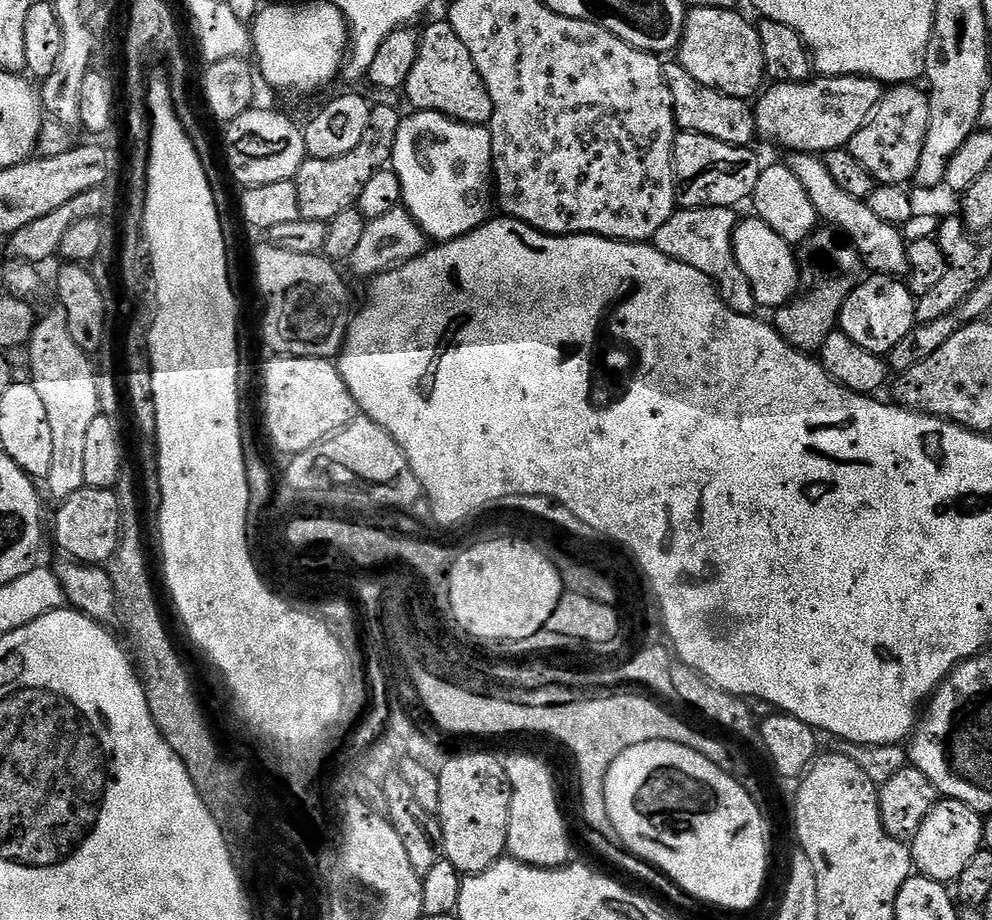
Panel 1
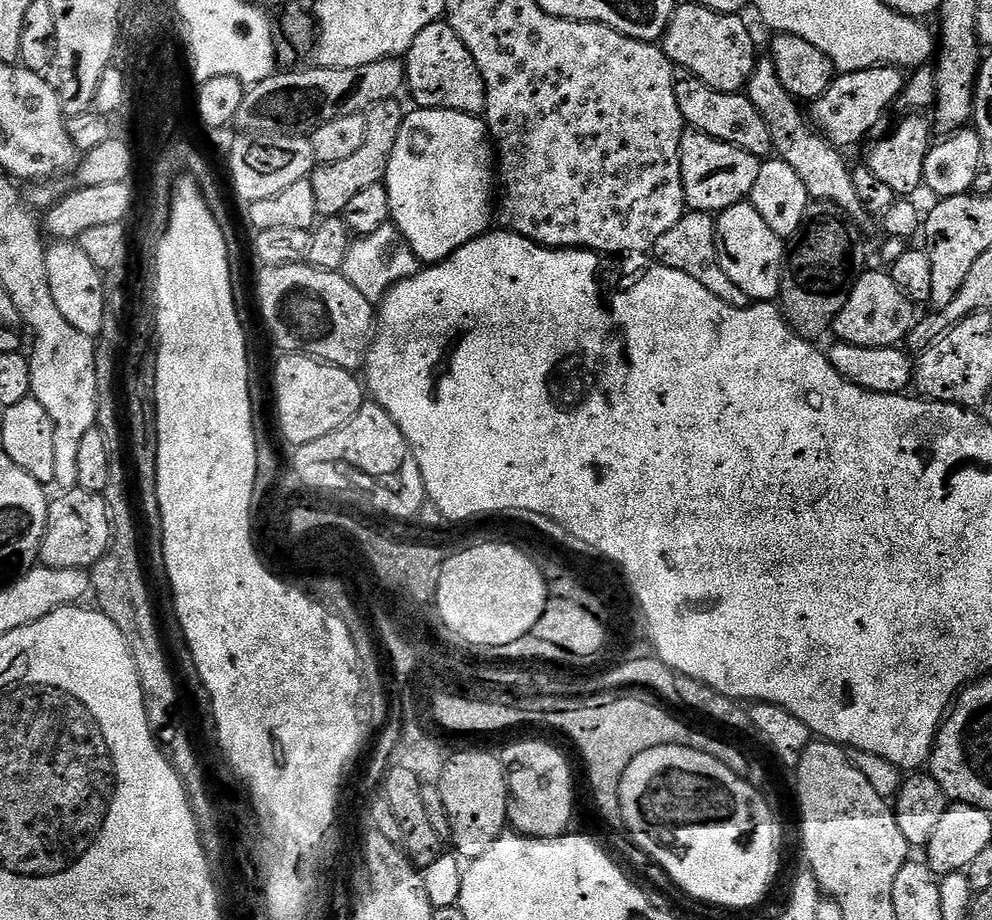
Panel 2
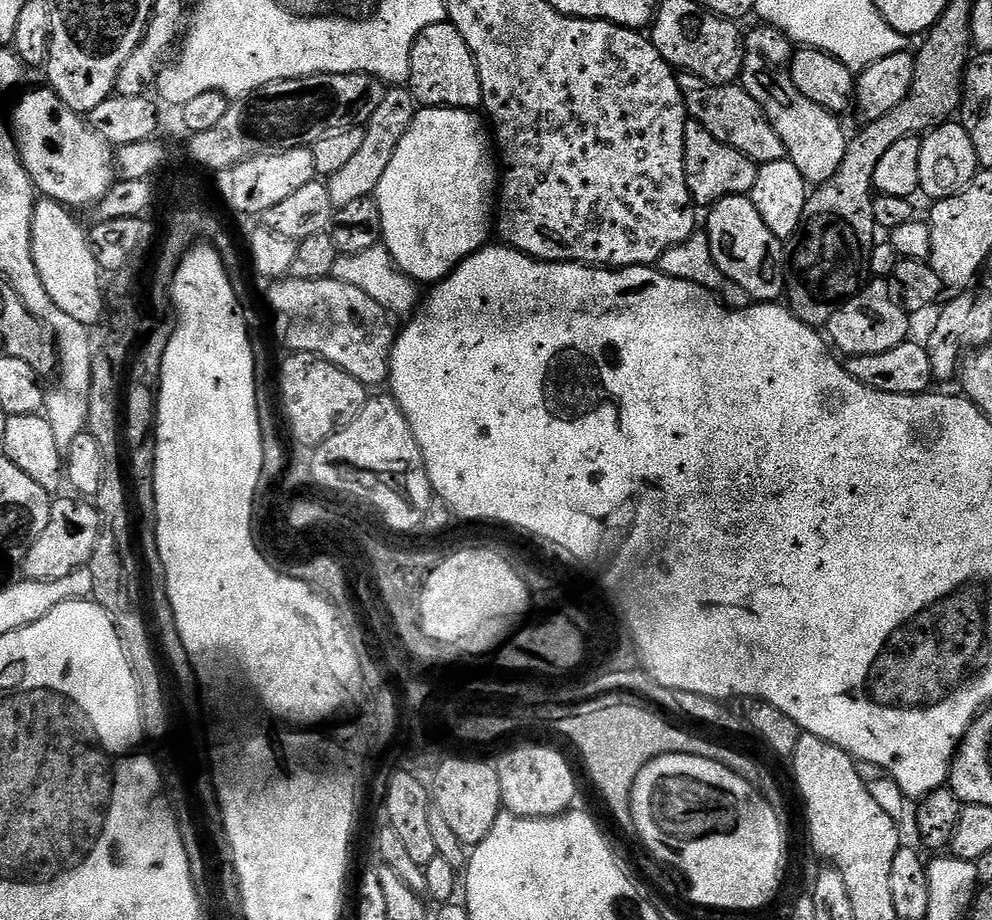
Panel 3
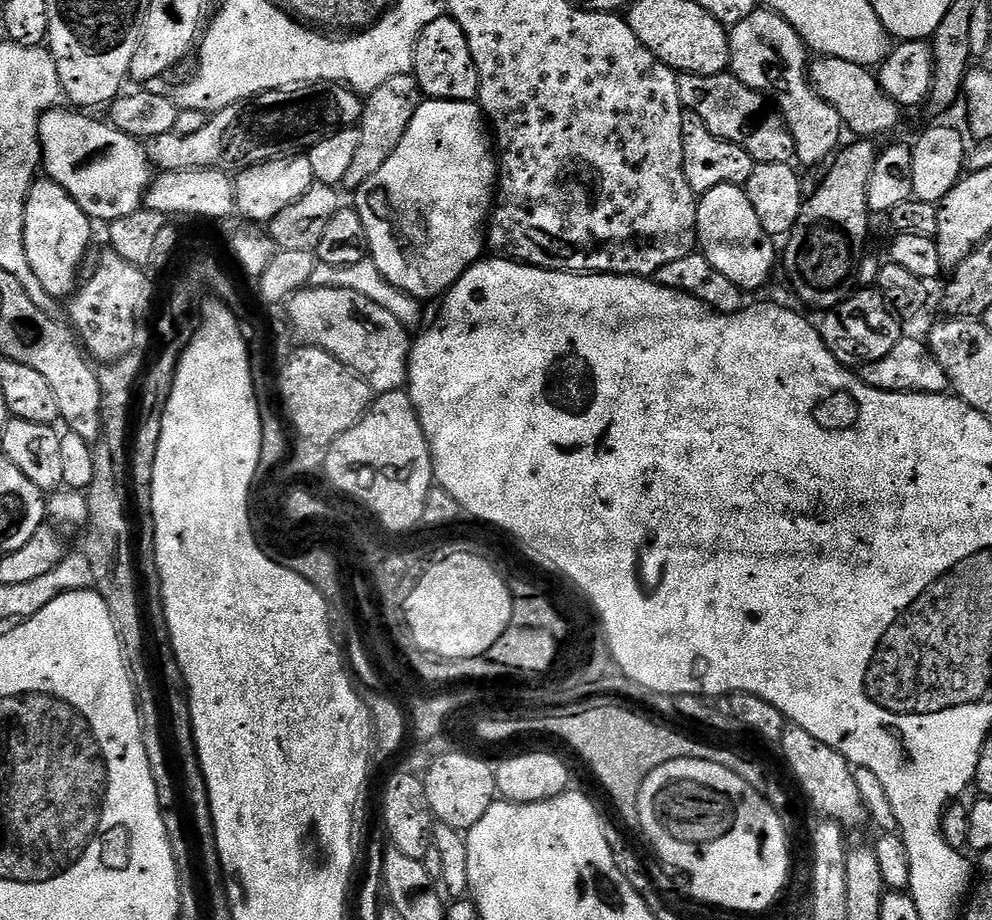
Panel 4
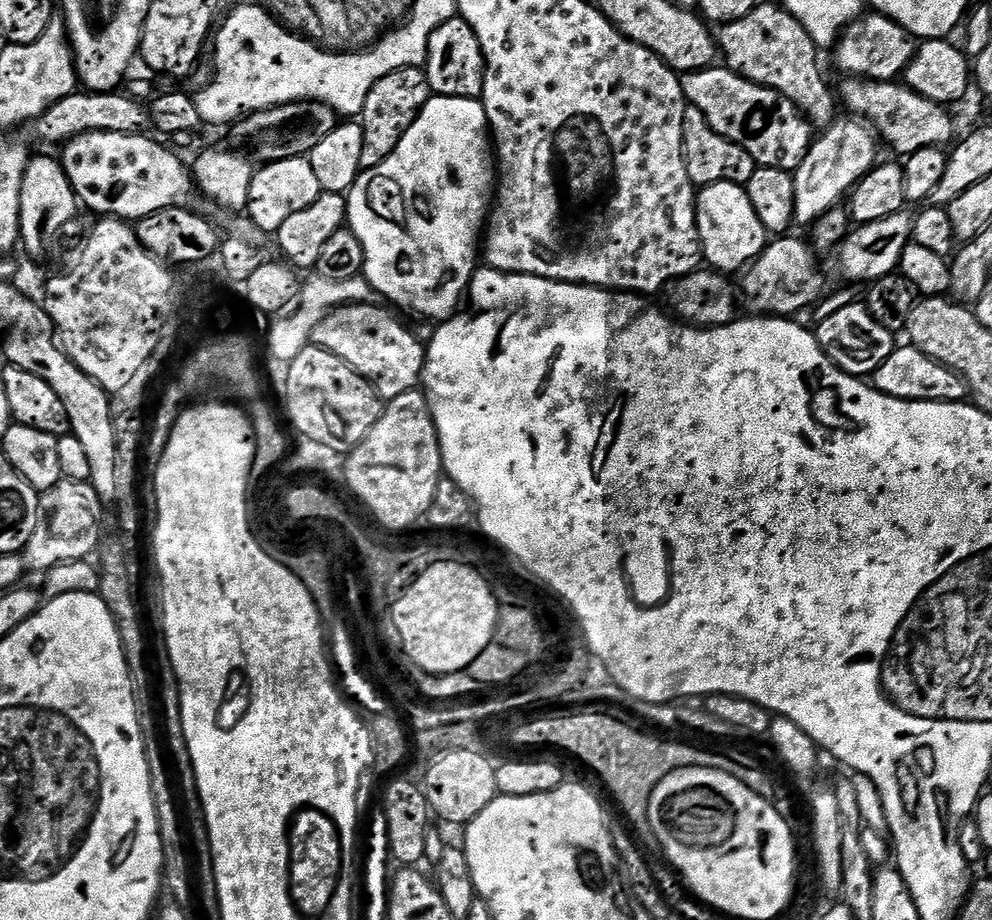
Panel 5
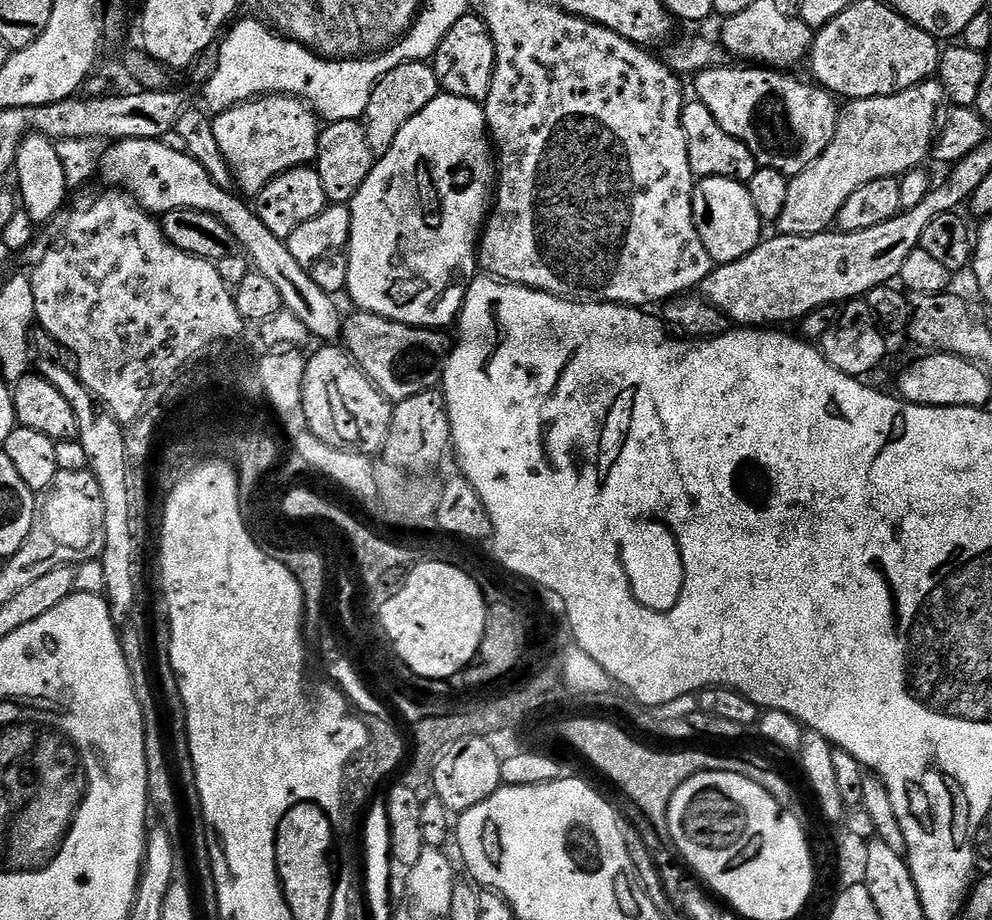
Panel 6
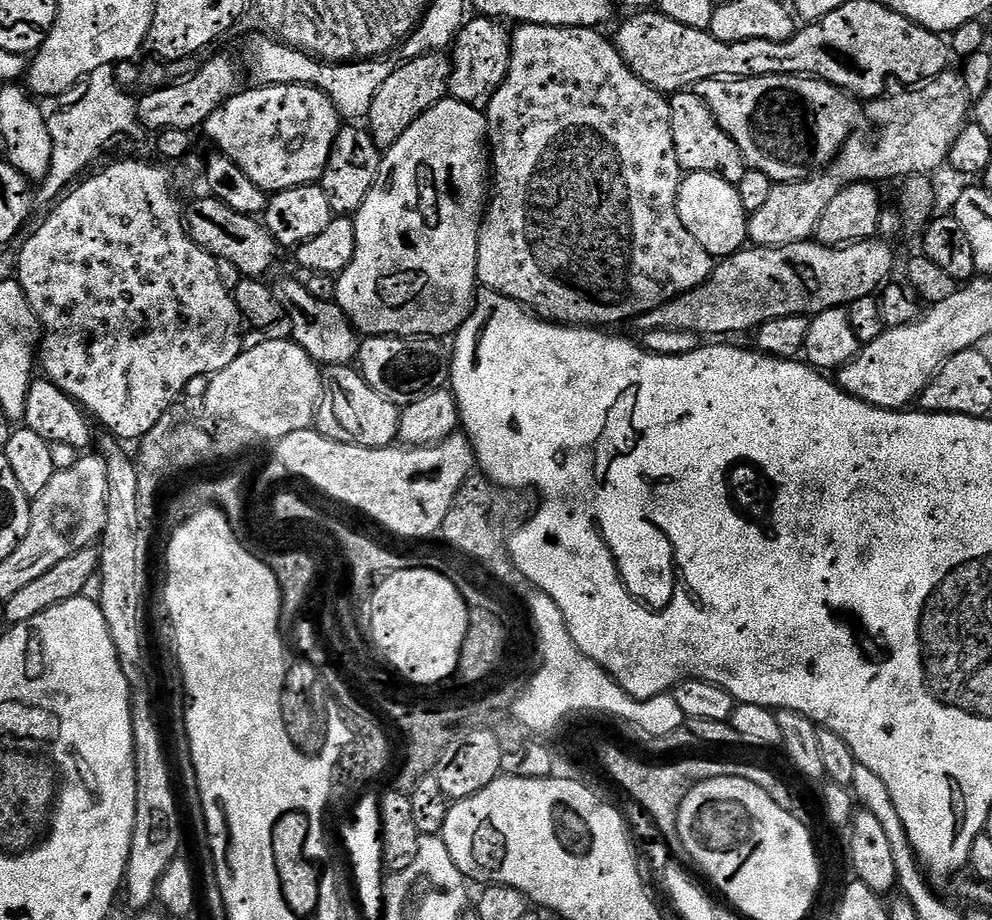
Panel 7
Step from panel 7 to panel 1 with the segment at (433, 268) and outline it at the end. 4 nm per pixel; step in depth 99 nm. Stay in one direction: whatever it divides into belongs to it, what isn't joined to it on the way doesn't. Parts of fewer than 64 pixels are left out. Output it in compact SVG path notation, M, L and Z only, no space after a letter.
M416 110L411 114L413 116L405 115L401 119L390 161L390 168L401 183L403 207L407 208L429 241L457 240L487 224L494 212L492 133L487 127L462 124L437 112Z

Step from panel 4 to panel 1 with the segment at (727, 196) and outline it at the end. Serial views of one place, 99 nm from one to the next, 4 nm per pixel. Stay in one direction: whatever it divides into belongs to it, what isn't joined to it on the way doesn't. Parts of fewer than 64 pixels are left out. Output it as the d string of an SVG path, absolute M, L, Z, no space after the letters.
M759 218L741 219L732 236L732 245L738 266L754 290L754 298L761 309L775 310L784 307L797 295L800 288L800 265L796 262L793 245L787 244L766 222Z

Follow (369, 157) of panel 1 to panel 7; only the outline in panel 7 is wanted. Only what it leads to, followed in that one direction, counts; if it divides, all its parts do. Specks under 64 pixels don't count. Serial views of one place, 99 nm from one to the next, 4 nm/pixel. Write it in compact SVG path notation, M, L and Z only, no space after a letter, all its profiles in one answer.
M429 52L427 56L415 56L413 60L397 63L396 69L378 86L374 102L366 117L366 130L371 134L374 146L387 150L422 118L439 100L448 96L448 83L452 73L452 62L447 55Z

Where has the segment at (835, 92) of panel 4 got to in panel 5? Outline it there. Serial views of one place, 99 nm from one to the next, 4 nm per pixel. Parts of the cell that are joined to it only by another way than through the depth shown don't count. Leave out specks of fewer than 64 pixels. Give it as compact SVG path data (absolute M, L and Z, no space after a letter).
M841 79L838 100L849 108L851 115L863 118L874 129L877 137L884 140L900 155L913 156L923 148L948 146L953 143L954 133L949 109L930 98L922 98L917 92L900 82L890 80Z

